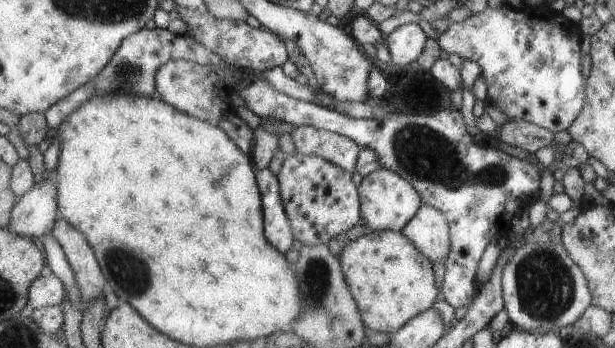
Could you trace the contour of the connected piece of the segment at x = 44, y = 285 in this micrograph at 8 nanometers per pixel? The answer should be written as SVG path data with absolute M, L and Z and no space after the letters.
M53 272L41 275L30 288L29 304L33 309L61 304L67 296L66 285Z

